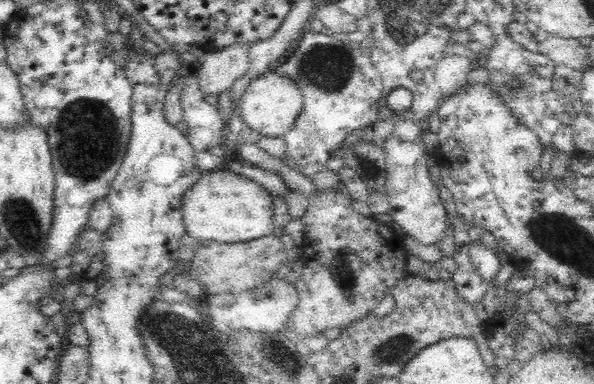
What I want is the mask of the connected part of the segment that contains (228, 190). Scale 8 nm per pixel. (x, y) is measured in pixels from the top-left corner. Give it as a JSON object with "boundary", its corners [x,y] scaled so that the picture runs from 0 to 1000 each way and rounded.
{"boundary":[[[367,438],[364,445],[342,445],[337,464],[310,503],[305,544],[311,604],[333,625],[402,633],[466,604],[460,581],[461,516],[441,482],[411,458],[374,438]]]}

